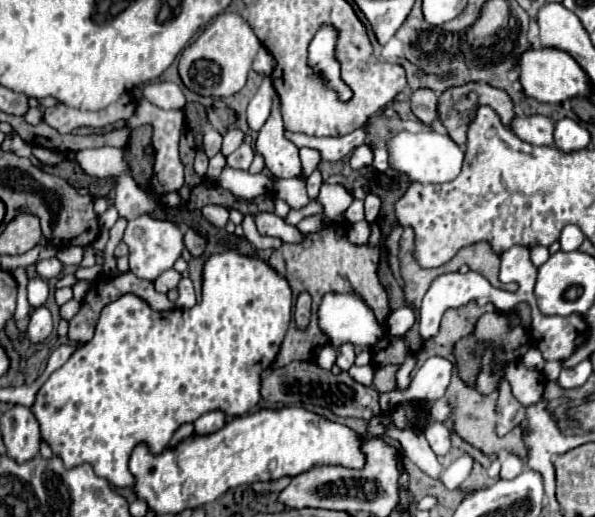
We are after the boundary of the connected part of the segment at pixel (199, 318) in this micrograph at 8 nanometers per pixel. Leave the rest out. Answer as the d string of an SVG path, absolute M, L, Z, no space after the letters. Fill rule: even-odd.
M233 250L211 254L205 260L205 264L203 264L201 304L195 304L193 308L187 308L187 310L182 310L181 312L178 312L178 308L171 311L155 312L149 306L143 306L141 298L135 298L133 294L123 296L121 300L113 302L113 306L105 306L103 308L103 312L99 316L99 322L97 322L97 328L95 328L93 340L83 344L65 362L65 366L55 370L49 376L49 380L39 388L35 404L29 410L33 412L33 416L39 422L41 442L49 444L53 454L63 460L65 468L75 468L75 466L81 466L81 464L91 464L91 468L95 470L95 474L99 478L105 478L107 482L111 482L117 488L131 488L135 484L135 478L129 472L129 458L131 458L131 452L133 452L133 448L137 444L145 444L151 454L161 454L167 448L173 432L181 424L195 422L201 414L213 412L213 410L221 410L227 418L243 416L243 414L251 412L259 404L259 400L261 400L261 372L267 370L273 364L273 360L275 360L275 356L277 356L277 352L281 348L281 342L285 338L289 320L291 320L291 290L289 290L289 284L285 282L285 278L279 276L267 262L263 262L259 258L249 258L249 256L237 254Z

